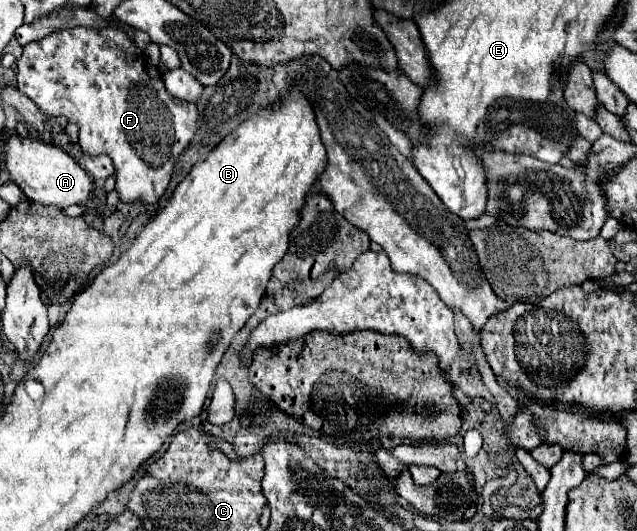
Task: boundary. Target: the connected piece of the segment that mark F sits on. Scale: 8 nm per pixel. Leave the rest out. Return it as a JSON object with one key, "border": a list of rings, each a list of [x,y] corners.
{"border":[[[108,21],[108,27],[76,27],[52,33],[40,41],[28,43],[18,61],[18,91],[36,103],[44,115],[62,115],[78,125],[80,147],[86,155],[106,153],[116,165],[116,191],[120,201],[158,203],[168,187],[172,165],[196,133],[198,109],[194,103],[172,97],[160,77],[150,77],[142,49],[120,27]]]}

